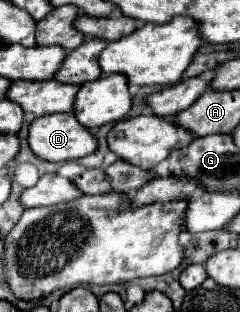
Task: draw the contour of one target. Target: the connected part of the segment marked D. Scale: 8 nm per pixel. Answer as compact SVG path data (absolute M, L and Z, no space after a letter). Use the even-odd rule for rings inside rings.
M73 114L39 116L29 124L27 144L31 152L47 162L79 160L97 148L95 136L83 128Z

